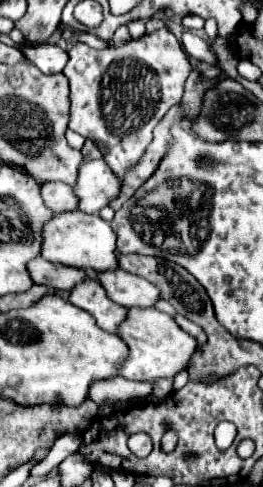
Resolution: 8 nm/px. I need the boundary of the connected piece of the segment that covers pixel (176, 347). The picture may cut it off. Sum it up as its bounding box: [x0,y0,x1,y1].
[117,307,197,381]

